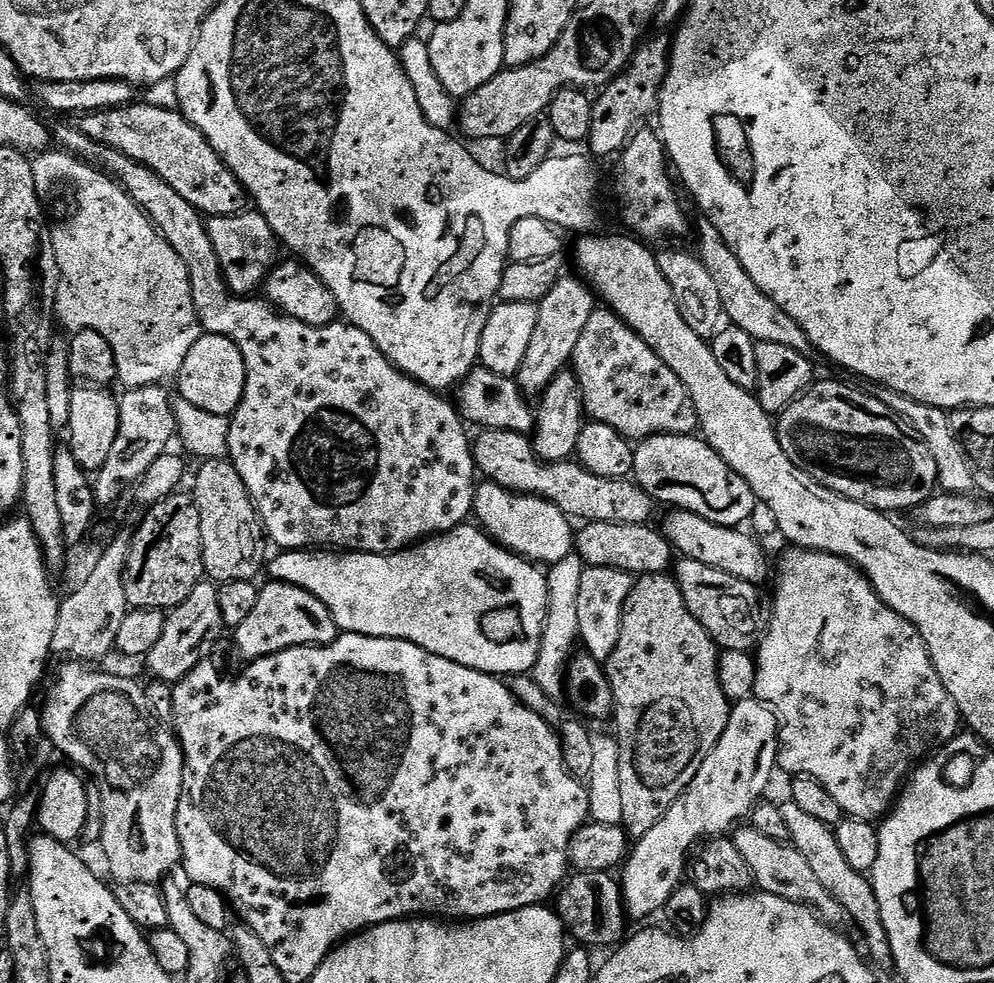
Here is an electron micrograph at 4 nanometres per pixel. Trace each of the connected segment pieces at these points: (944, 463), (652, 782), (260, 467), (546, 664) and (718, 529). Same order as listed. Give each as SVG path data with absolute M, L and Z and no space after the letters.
M881 384L875 385L871 389L871 393L874 398L878 398L878 402L890 406L890 410L894 410L894 414L906 418L906 422L910 422L910 426L914 426L914 430L918 430L918 434L926 442L931 456L934 457L934 466L938 466L936 482L943 491L971 493L976 488L976 479L972 473L973 463L968 459L962 442L954 434L951 415L945 409L930 406L926 402L918 402L906 394L898 394L898 390L890 390Z
M659 572L641 576L626 598L622 614L622 634L618 646L606 662L608 681L614 705L614 735L620 745L618 782L622 782L623 829L633 841L642 840L650 829L658 826L662 814L694 782L694 774L702 770L702 762L716 749L728 725L730 702L718 682L718 649L706 634L702 622L686 610L686 598L671 575Z
M60 122L54 128L54 140L61 149L79 156L81 160L99 166L103 171L114 174L121 188L127 192L128 197L142 208L147 214L152 225L160 231L162 238L174 246L174 254L186 262L186 270L190 274L190 294L194 298L194 310L200 319L201 329L209 336L225 336L230 338L242 350L242 358L246 362L246 390L242 394L242 402L238 402L238 410L232 413L228 425L230 426L230 442L228 443L227 459L238 470L246 490L256 507L256 513L260 515L260 523L264 525L265 533L273 545L280 550L312 550L317 546L327 546L332 550L347 550L350 552L399 552L401 548L409 547L429 536L435 536L441 532L449 532L465 523L473 515L476 502L476 489L478 487L478 469L476 460L472 456L472 444L469 429L462 419L457 405L448 400L443 400L439 391L419 384L414 378L410 378L404 372L400 372L387 358L374 346L374 342L362 330L347 322L327 324L319 328L310 326L306 322L298 322L293 316L281 314L267 299L249 298L247 296L234 296L228 291L228 283L218 262L218 254L214 254L214 242L210 242L210 234L205 217L197 208L190 206L182 194L174 191L174 186L162 182L154 170L134 162L134 158L126 158L118 150L110 146L102 146L86 134L82 134L79 126L68 125L68 122Z
M573 552L567 555L562 562L551 565L547 569L548 578L548 617L544 623L542 642L538 650L536 666L532 669L531 679L536 679L536 684L548 696L563 697L566 692L566 669L568 661L574 655L580 639L578 630L578 589L582 583L582 574L586 565L579 555Z
M672 510L669 513L662 523L662 531L683 559L703 562L706 566L714 566L714 570L722 570L722 574L734 574L734 578L763 585L768 576L768 556L763 546L750 533L744 532L748 530L718 526L693 512Z

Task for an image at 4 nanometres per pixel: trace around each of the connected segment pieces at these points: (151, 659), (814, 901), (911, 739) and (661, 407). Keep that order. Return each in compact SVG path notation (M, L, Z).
M201 582L190 590L190 594L178 607L171 609L164 617L162 634L158 642L150 650L146 657L148 668L153 672L157 681L164 681L168 685L176 684L198 662L205 659L208 647L219 638L225 635L226 629L222 622L222 606L218 606L218 587L212 582Z
M751 826L737 827L731 839L734 846L738 846L738 854L746 858L746 866L750 866L750 874L759 891L786 898L795 904L807 904L833 926L845 923L844 907L830 895L826 886L822 886L822 882L818 882L814 869L807 864L806 858L802 858L802 854L798 854L798 850L792 847L791 843L766 838L766 834L758 834L758 830Z
M795 546L787 549L789 552L780 560L780 573L776 576L776 596L772 600L772 621L768 624L768 631L764 633L763 640L758 645L758 651L755 653L756 661L756 690L754 693L755 699L761 700L766 705L769 705L776 714L776 719L780 722L780 745L776 751L776 762L779 771L782 773L788 772L789 777L793 776L809 776L818 782L822 782L822 786L826 786L826 790L830 790L831 796L838 801L838 806L842 806L845 817L853 816L859 820L870 820L873 822L879 821L893 807L894 801L897 799L898 793L901 791L902 785L907 781L910 773L923 761L925 758L931 757L937 750L943 749L953 738L961 731L962 717L960 711L956 708L954 698L950 698L950 694L946 690L946 686L942 686L942 678L938 674L938 670L934 670L934 662L928 653L926 642L922 638L922 634L910 621L902 618L902 614L898 614L894 610L890 610L890 606L886 606L880 601L880 596L874 590L874 586L864 575L861 569L849 560L844 560L841 556L835 556L829 552L811 552L809 548L797 548Z
M607 306L597 307L590 314L590 322L586 322L582 338L578 338L571 367L580 383L589 421L609 424L623 434L692 434L699 429L700 419L686 386L682 386L682 378Z

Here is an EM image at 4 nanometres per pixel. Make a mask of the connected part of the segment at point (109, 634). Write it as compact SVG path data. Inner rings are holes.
M120 532L104 548L104 553L95 557L98 566L87 579L87 583L71 589L68 597L60 600L58 626L54 630L52 651L60 658L72 662L96 662L116 647L118 629L122 627L122 618L126 618L129 606L126 602L124 585L124 567L130 554L132 532Z

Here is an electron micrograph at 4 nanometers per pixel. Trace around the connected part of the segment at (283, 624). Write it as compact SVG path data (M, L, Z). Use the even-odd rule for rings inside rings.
M268 582L258 594L258 603L254 610L234 630L236 648L240 651L241 661L251 662L278 654L287 648L297 648L307 644L332 644L338 635L338 629L330 610L314 594L299 588L297 584L278 584Z

